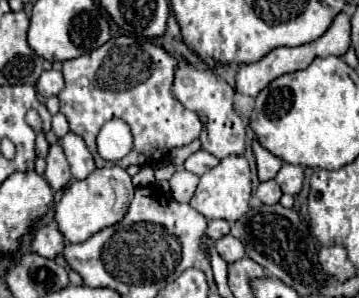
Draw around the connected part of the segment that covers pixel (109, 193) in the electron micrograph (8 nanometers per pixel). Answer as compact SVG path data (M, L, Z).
M121 166L95 168L87 178L71 180L63 190L61 200L55 204L55 222L59 226L59 232L67 242L77 244L87 240L91 234L113 226L125 216L133 198L133 190L135 188L131 184L131 176Z

